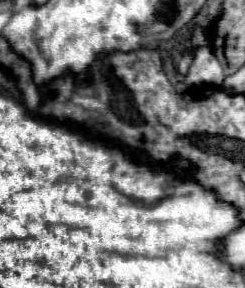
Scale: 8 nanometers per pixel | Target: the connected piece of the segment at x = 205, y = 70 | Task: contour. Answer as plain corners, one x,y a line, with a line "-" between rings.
201,47
195,51
195,61
189,67
189,73
185,75
185,85
187,87
201,87
201,85
211,85
219,87
225,79
225,73
221,69
221,63
213,55
209,47

